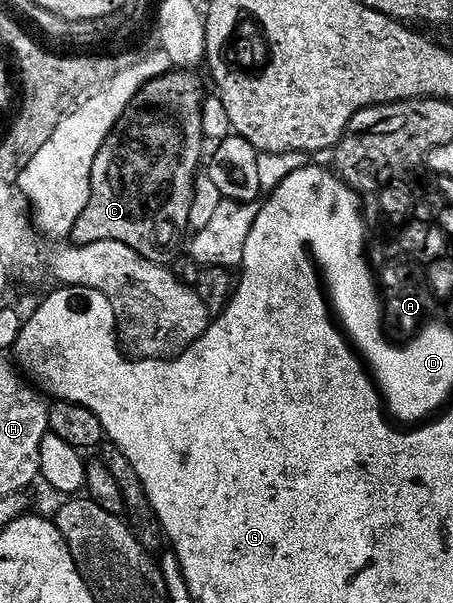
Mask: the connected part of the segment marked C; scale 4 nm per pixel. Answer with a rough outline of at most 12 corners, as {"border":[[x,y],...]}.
{"border":[[193,71],[146,80],[72,244],[165,263],[207,148]]}

